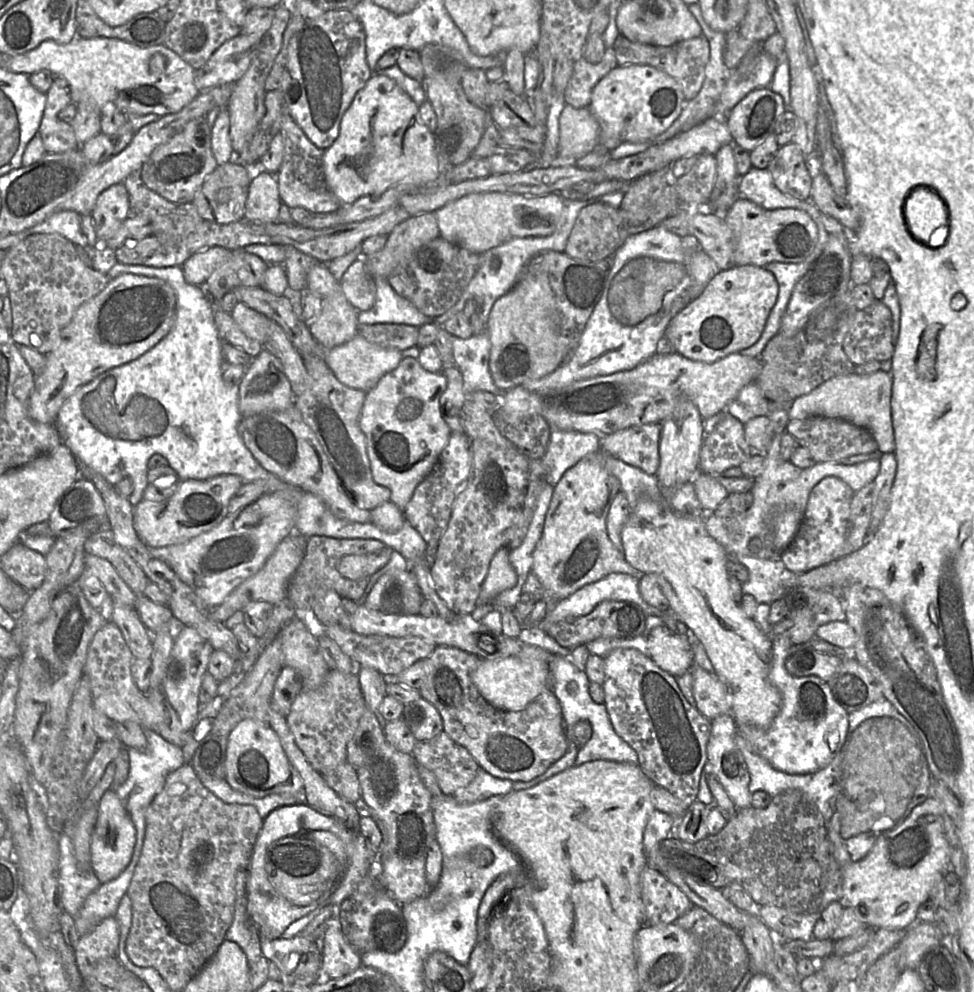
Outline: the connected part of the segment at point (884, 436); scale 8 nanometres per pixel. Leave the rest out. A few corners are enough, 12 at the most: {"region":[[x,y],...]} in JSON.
{"region":[[892,374],[833,377],[795,399],[790,420],[847,420],[894,453]]}

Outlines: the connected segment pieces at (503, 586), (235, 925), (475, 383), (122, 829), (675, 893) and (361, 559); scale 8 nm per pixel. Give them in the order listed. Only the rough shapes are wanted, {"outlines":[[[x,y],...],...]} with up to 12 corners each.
{"outlines":[[[510,550],[495,553],[481,585],[476,606],[490,603],[515,586]],[[246,870],[235,876],[233,921],[225,939],[247,962],[262,956],[260,937],[247,913]],[[488,333],[451,342],[466,393],[502,397],[489,368]],[[116,794],[98,803],[91,868],[100,884],[131,861],[136,829]],[[648,866],[640,884],[646,925],[675,923],[694,906]],[[392,548],[346,555],[338,572],[350,580],[370,576],[387,565]]]}

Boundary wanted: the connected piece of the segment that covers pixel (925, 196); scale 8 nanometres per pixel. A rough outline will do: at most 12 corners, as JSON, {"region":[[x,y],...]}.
{"region":[[916,189],[905,216],[914,237],[947,231],[947,206],[935,191]]}

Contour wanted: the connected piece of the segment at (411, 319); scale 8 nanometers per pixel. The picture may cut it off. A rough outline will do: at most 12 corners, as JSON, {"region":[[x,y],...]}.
{"region":[[374,280],[375,302],[358,312],[359,325],[420,327],[435,318]]}

